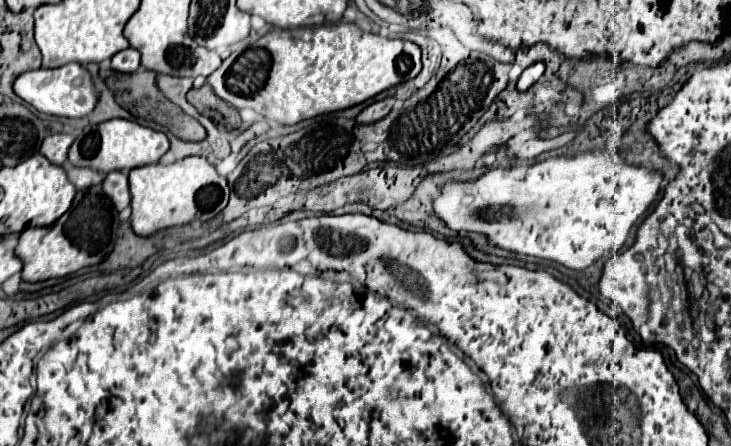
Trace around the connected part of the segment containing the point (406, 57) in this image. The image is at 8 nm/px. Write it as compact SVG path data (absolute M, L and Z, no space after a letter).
M332 23L322 27L304 27L304 29L282 29L272 31L260 37L252 47L244 49L236 59L230 57L222 61L222 65L208 77L214 93L230 103L236 109L250 107L266 119L296 125L304 119L312 119L316 115L342 111L372 99L374 95L404 83L416 77L422 69L420 63L420 47L404 41L404 39L386 39L374 33L366 33L354 23Z

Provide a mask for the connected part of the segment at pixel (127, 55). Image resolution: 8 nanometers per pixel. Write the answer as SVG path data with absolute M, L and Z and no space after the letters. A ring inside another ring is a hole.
M132 47L116 53L112 57L112 69L120 73L134 73L140 67L140 53Z

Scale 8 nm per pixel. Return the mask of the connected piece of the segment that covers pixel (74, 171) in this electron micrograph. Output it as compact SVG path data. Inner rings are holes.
M68 165L66 167L66 175L68 179L72 181L72 185L76 189L86 189L86 187L92 187L92 185L100 185L104 181L104 173L96 173L92 169L84 169L84 167L72 167Z

